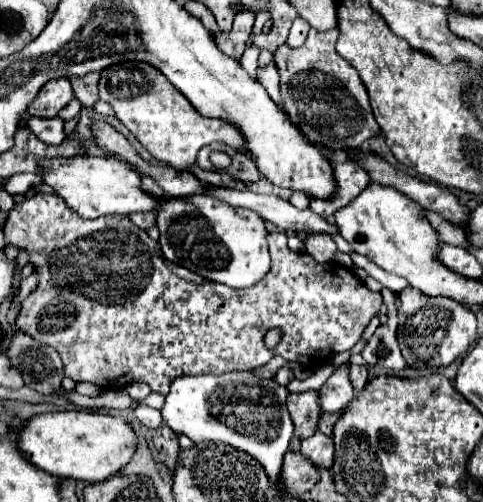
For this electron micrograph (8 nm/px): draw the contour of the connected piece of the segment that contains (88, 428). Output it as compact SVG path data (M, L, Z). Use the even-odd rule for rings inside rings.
M60 410L30 418L18 436L18 446L26 460L40 470L60 478L102 482L118 474L136 454L138 438L134 428L120 416L102 410Z

